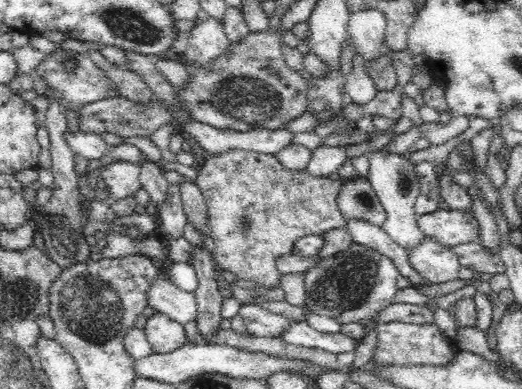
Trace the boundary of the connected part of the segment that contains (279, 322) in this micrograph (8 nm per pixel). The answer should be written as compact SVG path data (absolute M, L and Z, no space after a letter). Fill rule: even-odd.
M255 304L242 305L238 312L244 320L247 331L259 337L279 337L280 333L294 324L283 314L276 314Z

